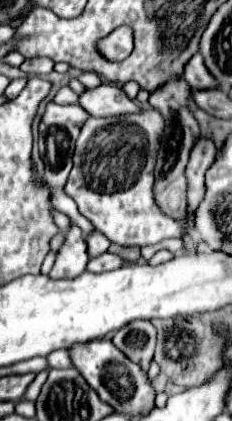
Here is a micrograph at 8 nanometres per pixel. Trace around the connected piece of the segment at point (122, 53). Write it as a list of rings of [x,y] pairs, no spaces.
[[[117,28],[107,36],[107,40],[101,40],[99,52],[105,54],[107,60],[111,62],[121,62],[125,60],[133,50],[133,32],[131,28]]]

